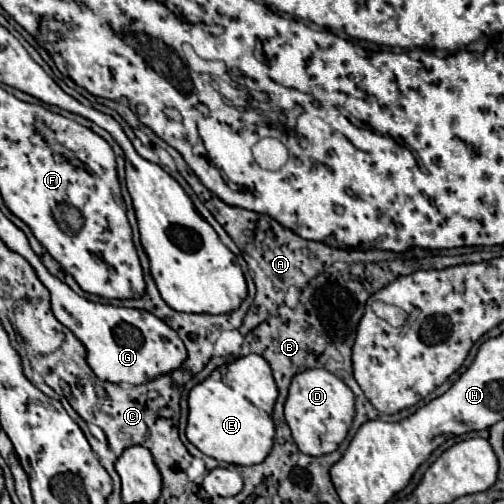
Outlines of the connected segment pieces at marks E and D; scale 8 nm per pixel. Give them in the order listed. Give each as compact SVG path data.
M260 355L240 357L222 369L216 369L206 381L198 383L190 391L186 437L204 455L216 461L244 467L258 465L268 457L274 445L272 409L276 397L278 387L270 365Z
M308 369L306 373L298 373L290 383L284 415L298 449L306 455L320 457L336 451L348 435L354 413L354 393L326 369Z

